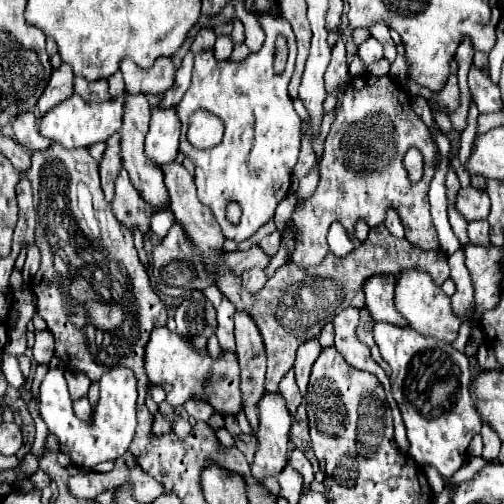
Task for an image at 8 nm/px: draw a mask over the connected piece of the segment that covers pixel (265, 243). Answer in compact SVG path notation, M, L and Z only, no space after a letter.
M273 232L273 234L265 236L263 240L259 240L259 246L261 246L261 248L265 250L265 254L269 254L269 256L273 256L273 254L277 252L279 244L281 244L281 234L279 234L279 232Z

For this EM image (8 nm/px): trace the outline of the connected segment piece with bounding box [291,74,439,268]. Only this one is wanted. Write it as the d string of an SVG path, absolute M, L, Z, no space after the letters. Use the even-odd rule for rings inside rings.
M363 74L363 78L353 78L345 88L341 108L325 138L325 154L319 164L319 186L309 200L293 210L291 216L295 226L293 264L309 268L323 262L329 252L327 232L333 222L343 224L347 236L353 238L357 220L365 220L373 228L383 222L385 212L391 206L397 208L407 232L405 238L413 246L423 250L439 248L427 200L427 190L435 174L435 144L431 142L429 128L413 112L411 104L399 102L399 96L407 94L389 76L379 78ZM413 146L425 160L425 174L417 184L413 184L403 170L403 154Z

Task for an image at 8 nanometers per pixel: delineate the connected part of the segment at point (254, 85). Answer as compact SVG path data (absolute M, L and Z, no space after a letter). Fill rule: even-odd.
M255 14L265 30L265 44L259 52L249 54L243 62L217 62L213 52L199 52L195 56L191 86L185 98L175 106L181 120L181 146L179 150L193 160L197 186L197 198L213 212L225 238L243 242L251 238L267 220L273 218L275 206L287 196L291 186L291 172L299 156L299 126L301 118L293 108L293 100L287 94L287 84L293 74L297 46L289 22L269 14ZM277 36L289 38L289 60L283 74L275 74L275 40ZM195 110L207 110L219 116L225 124L223 142L211 150L197 150L187 142L189 116ZM235 200L243 208L241 222L229 224L225 218L227 204Z

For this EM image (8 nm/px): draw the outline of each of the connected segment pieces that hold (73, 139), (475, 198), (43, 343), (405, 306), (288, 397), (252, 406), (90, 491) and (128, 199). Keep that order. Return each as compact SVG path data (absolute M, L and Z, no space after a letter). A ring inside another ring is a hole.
M127 92L113 96L111 100L101 104L85 102L81 96L73 94L41 118L41 134L65 148L79 148L79 146L91 146L95 142L105 142L109 136L117 134L121 128L125 100L127 100Z
M473 186L459 190L457 194L457 210L471 222L471 220L483 220L489 216L489 194L485 190L477 190Z
M49 330L35 332L35 346L31 348L33 358L38 364L48 364L54 356L53 334Z
M409 270L409 272L401 274L397 280L397 286L395 286L395 306L407 318L409 326L413 330L417 330L419 334L433 336L433 338L449 342L449 344L457 338L461 318L453 312L451 300L443 294L443 290L435 282L431 282L429 274L419 274L417 270Z
M293 370L281 380L279 392L281 392L281 396L283 396L285 402L287 402L289 414L295 416L295 414L297 414L297 408L299 408L299 404L301 404L301 394L299 394L299 390L297 390L297 384L295 384L295 378L293 378Z
M245 310L235 314L235 342L241 366L241 394L245 398L245 414L257 432L259 412L257 404L265 394L265 346L257 324Z
M115 468L113 472L107 474L95 474L95 472L81 472L73 478L69 478L69 492L75 498L85 498L85 500L93 500L97 494L101 494L107 488L117 488L119 484L123 484L123 480L127 478L127 470L125 468Z
M121 172L115 180L115 200L111 206L115 218L125 228L139 228L143 234L149 232L149 216L155 214L155 210L149 210L149 206L141 202L141 194L133 190L133 184L129 182L129 176L125 172Z

